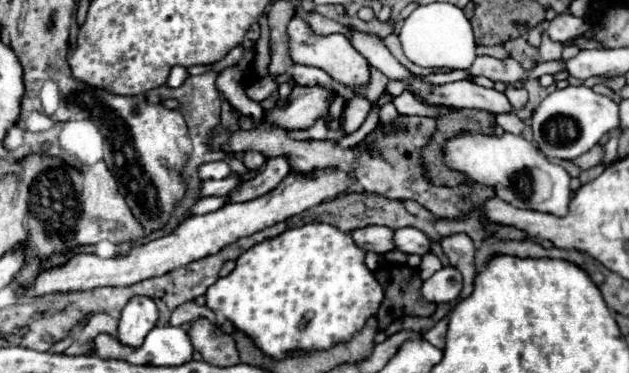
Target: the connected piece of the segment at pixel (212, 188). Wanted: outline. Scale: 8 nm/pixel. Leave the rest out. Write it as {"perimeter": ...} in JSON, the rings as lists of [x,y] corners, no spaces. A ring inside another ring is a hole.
{"perimeter":[[[230,175],[226,179],[222,179],[222,181],[204,181],[202,187],[200,187],[200,193],[202,193],[202,197],[208,197],[208,195],[228,195],[240,183],[242,183],[242,177],[238,177],[238,175]]]}

